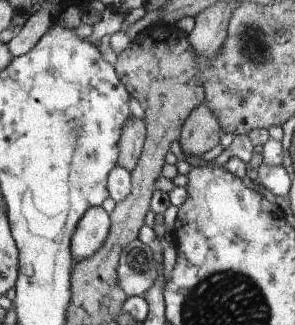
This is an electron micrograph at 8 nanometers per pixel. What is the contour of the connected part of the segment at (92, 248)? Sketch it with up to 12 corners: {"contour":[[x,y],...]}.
{"contour":[[103,206],[89,208],[72,236],[73,257],[93,257],[111,231]]}

